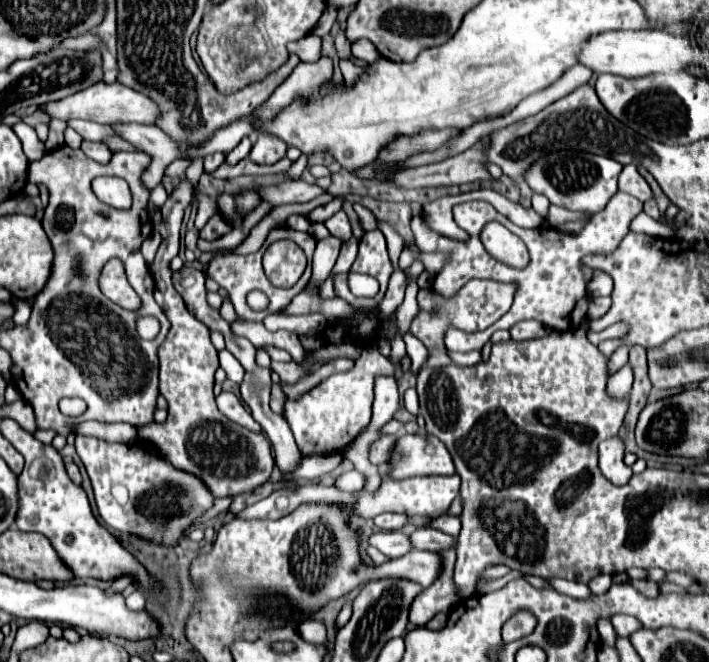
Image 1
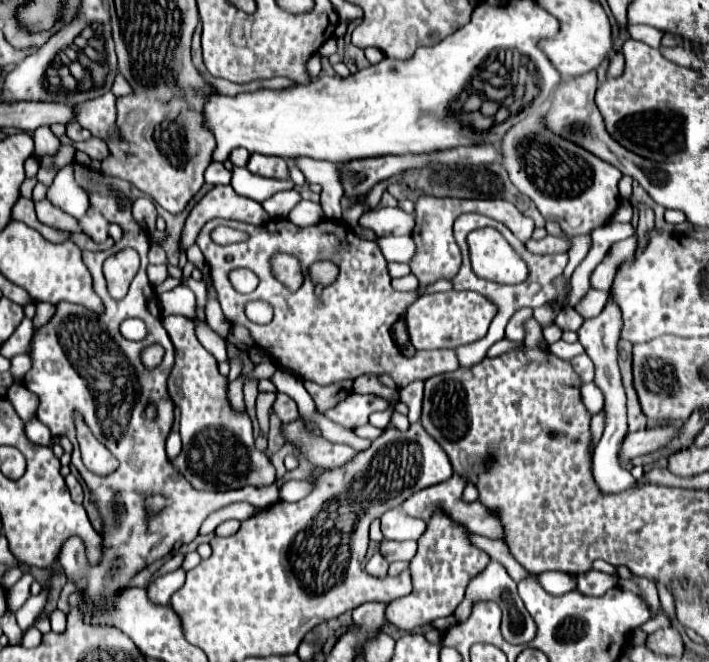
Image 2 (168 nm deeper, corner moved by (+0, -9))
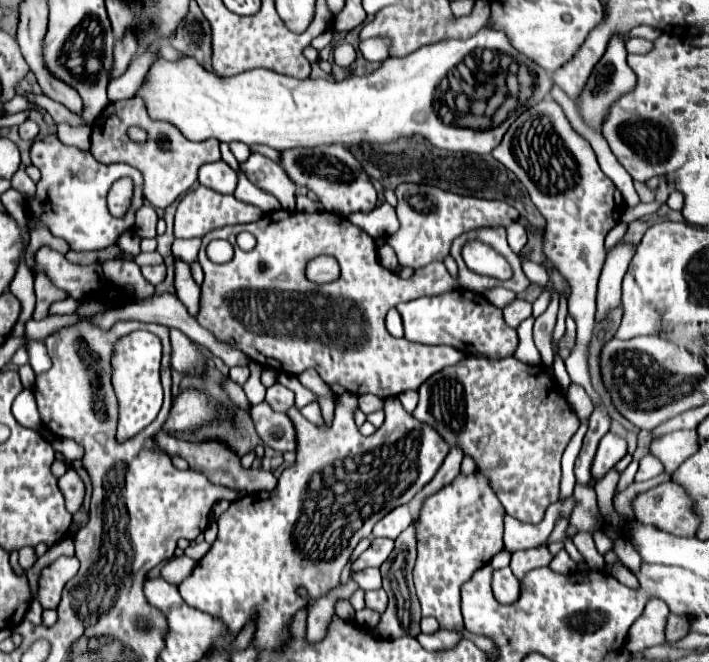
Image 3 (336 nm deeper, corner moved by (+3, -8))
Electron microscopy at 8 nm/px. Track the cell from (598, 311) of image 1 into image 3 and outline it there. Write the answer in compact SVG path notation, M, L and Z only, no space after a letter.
M545 97L541 103L523 111L507 129L493 157L511 169L527 187L535 207L547 219L543 233L543 253L571 287L569 315L577 323L577 345L565 361L571 381L587 389L589 397L597 395L591 389L587 371L587 345L595 325L595 295L601 267L605 263L605 235L617 225L625 211L625 201L613 181L599 169L595 151L565 117L559 103Z

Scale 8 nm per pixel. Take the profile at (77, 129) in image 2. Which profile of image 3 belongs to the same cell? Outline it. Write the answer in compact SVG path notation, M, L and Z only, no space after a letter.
M29 95L31 97L31 101L35 101L39 107L43 107L53 119L55 119L55 123L63 123L63 121L69 121L71 123L71 111L65 107L65 105L61 105L59 101L53 101L53 99L49 99L49 97L45 97L45 95Z

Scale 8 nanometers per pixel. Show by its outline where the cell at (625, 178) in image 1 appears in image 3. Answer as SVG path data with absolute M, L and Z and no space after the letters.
M633 245L615 247L603 265L597 291L597 319L605 319L613 307L621 303L621 281L627 273L631 257L635 253Z

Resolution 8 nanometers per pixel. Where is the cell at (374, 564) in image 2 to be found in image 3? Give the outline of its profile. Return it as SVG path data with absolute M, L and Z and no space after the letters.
M375 567L363 569L363 571L359 571L359 573L351 573L351 577L353 577L353 581L355 581L361 589L365 589L365 591L369 591L369 589L379 589L379 587L381 587L381 573L379 573L379 569L375 569Z

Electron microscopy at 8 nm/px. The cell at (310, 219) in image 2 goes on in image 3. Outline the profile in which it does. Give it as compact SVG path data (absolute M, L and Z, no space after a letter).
M251 153L251 157L239 165L245 177L257 185L259 189L277 197L283 209L295 209L295 183L287 177L283 167L259 153Z

